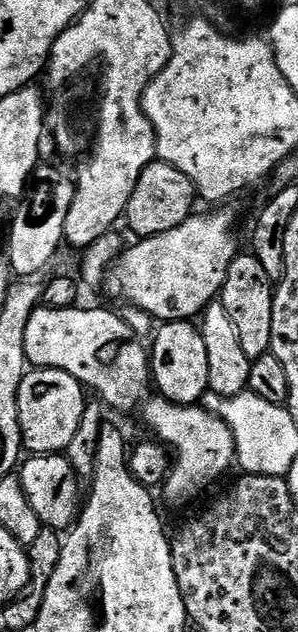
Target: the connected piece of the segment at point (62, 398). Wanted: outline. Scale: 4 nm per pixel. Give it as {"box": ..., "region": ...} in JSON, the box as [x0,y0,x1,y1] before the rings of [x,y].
{"box":[17,368,86,455],"region":[[[33,368],[26,372],[17,387],[18,423],[21,427],[23,448],[32,455],[63,454],[67,450],[70,439],[74,439],[74,431],[78,431],[78,423],[82,423],[86,404],[84,396],[86,396],[84,386],[78,379],[74,379],[74,375],[66,375],[66,371]]]}

